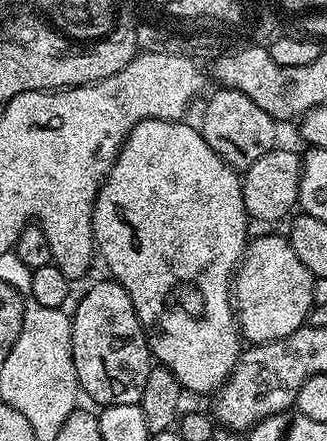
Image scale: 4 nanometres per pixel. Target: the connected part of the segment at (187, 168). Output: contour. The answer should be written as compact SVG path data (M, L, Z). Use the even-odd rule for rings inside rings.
M147 119L140 121L126 137L121 150L113 164L113 170L109 172L93 204L93 244L96 252L105 260L109 268L108 276L117 281L131 295L131 303L139 315L139 323L145 332L145 338L149 341L149 352L156 364L175 375L175 379L181 384L182 390L193 393L206 393L212 395L225 380L231 376L237 361L243 352L243 338L237 324L237 314L231 296L233 279L237 266L241 264L250 240L249 225L251 218L243 207L243 191L241 190L241 177L238 170L226 163L209 146L207 139L203 139L200 128L196 124L188 125L188 120L164 121L163 119Z

